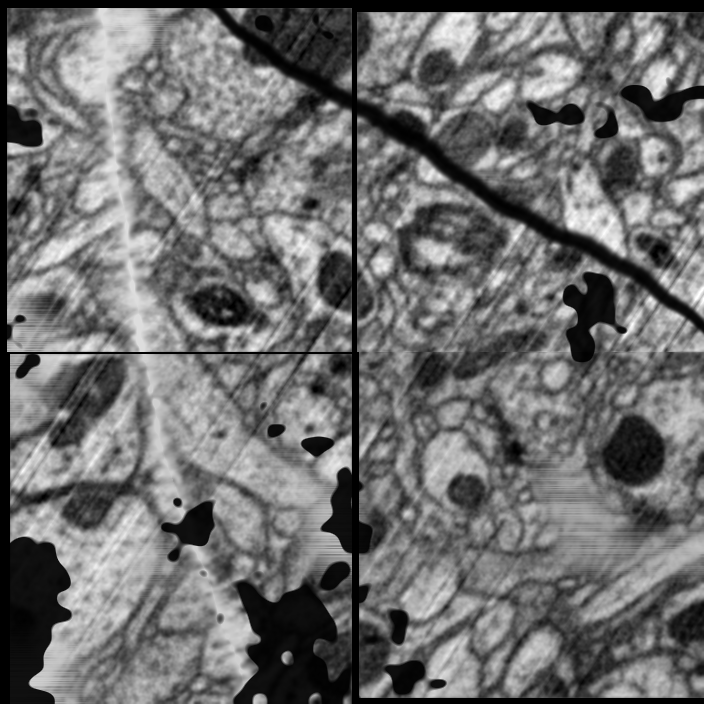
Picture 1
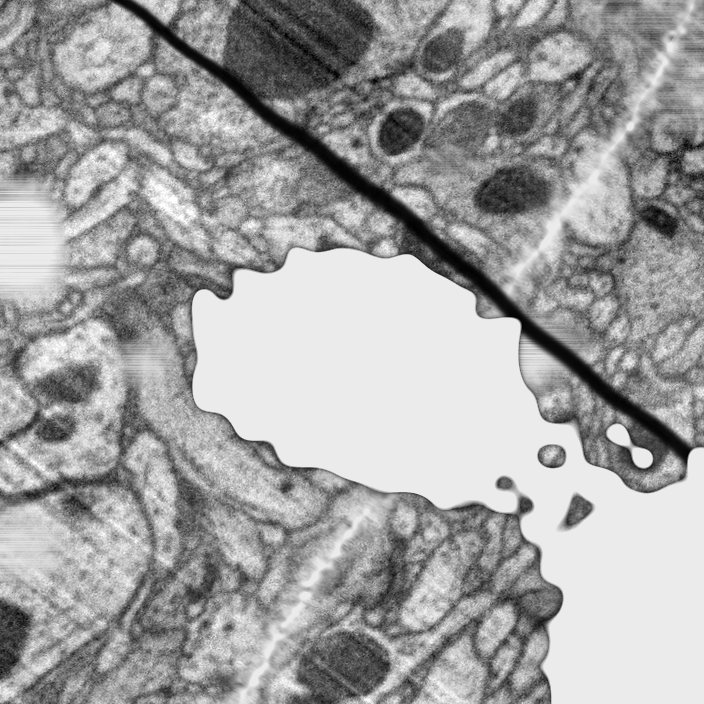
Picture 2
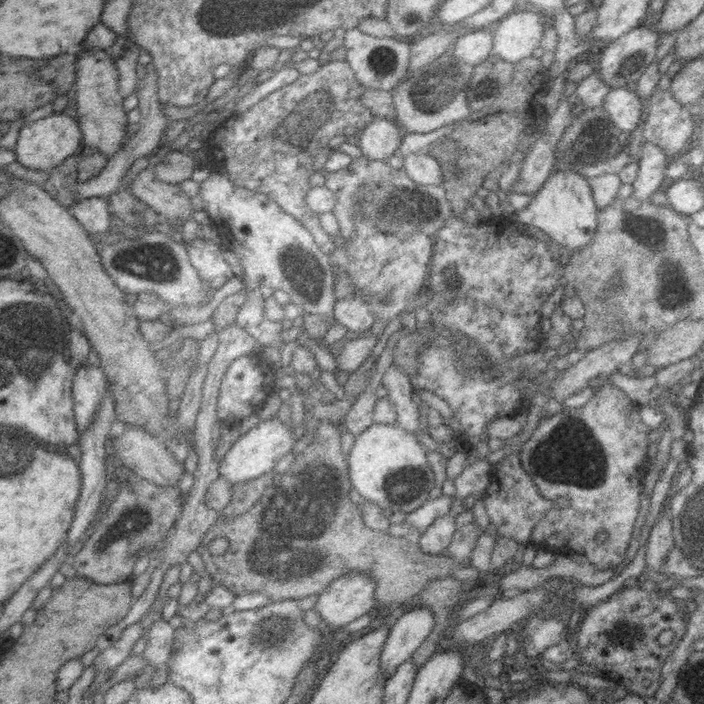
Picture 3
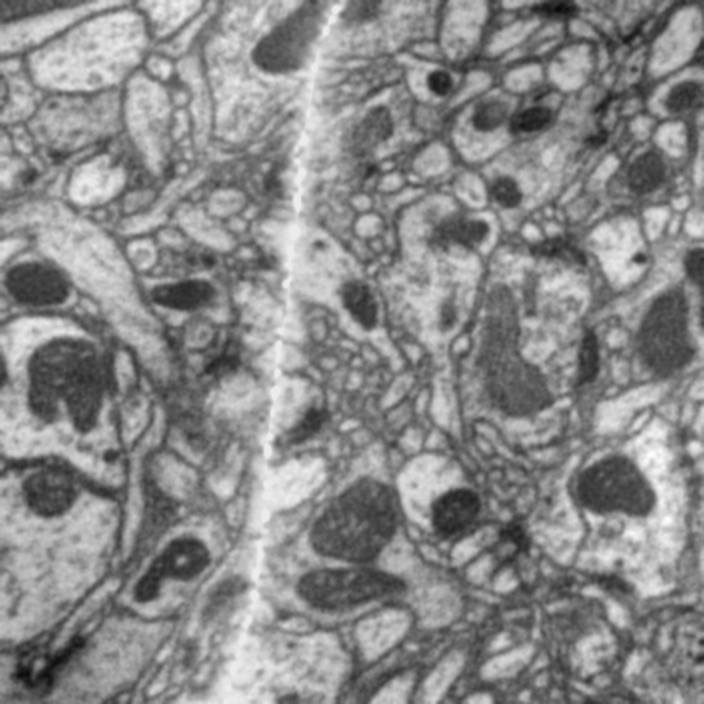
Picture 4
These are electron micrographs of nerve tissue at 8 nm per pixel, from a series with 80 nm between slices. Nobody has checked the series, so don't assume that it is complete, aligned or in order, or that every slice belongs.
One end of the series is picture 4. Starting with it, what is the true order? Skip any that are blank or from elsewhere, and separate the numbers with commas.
4, 3, 1, 2

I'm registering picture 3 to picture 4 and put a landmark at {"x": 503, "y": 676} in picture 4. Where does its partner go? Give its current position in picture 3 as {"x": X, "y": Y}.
{"x": 457, "y": 650}

